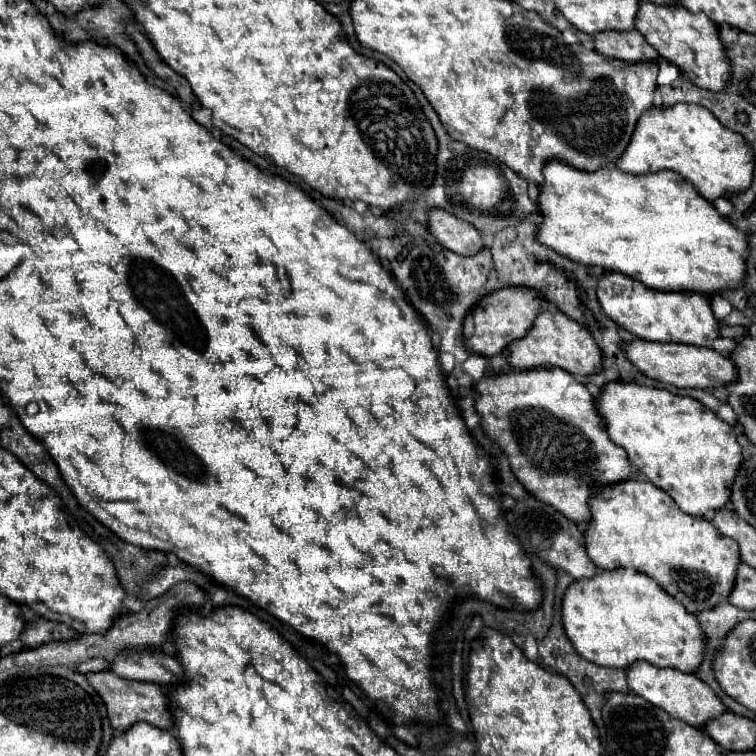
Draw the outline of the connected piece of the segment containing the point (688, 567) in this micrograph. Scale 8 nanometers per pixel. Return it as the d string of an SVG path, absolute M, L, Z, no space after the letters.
M627 479L607 487L601 487L593 495L593 503L589 503L591 519L585 527L585 547L589 559L599 569L617 569L617 567L633 567L639 573L655 579L665 593L677 599L687 611L699 613L703 609L715 607L721 599L725 599L731 591L735 571L739 565L739 549L737 543L725 535L721 535L707 519L693 517L683 513L675 501L663 493L663 489L651 485L645 479Z

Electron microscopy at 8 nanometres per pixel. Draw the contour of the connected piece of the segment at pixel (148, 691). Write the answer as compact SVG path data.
M99 671L99 673L87 673L85 675L89 685L99 693L99 697L103 699L105 707L107 707L107 717L109 723L115 731L123 731L129 729L133 723L137 721L147 721L153 727L159 729L169 729L171 727L171 715L167 709L167 697L163 687L159 687L157 683L147 683L147 681L127 681L123 677L117 677L111 671Z

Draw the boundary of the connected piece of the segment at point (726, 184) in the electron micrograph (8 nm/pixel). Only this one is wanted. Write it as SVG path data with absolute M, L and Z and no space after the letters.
M677 103L673 107L651 107L639 117L631 143L619 157L617 167L633 175L671 169L691 183L703 199L713 201L751 185L753 153L743 137L725 129L709 109Z

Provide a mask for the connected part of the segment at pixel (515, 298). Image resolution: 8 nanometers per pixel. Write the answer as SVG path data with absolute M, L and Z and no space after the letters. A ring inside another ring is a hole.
M515 287L515 289L497 289L497 299L495 297L485 297L481 299L481 303L477 303L471 311L473 317L473 335L469 339L465 339L465 345L469 351L479 353L483 357L493 357L505 351L505 347L523 337L527 333L527 329L533 325L533 319L539 315L539 303L537 303L539 295L533 291L527 291L523 287Z

